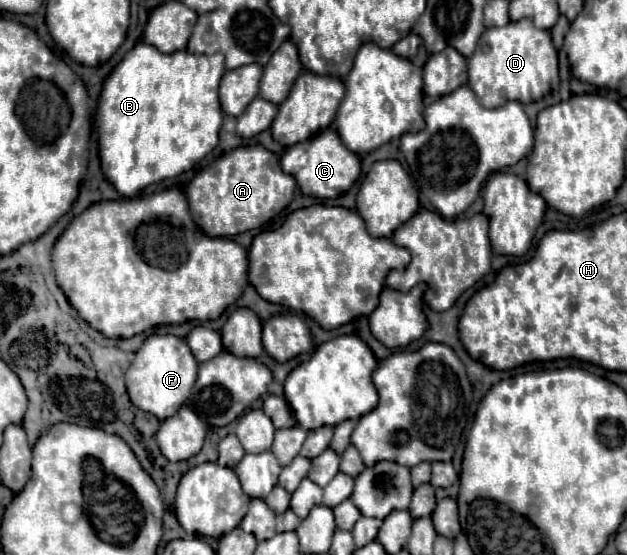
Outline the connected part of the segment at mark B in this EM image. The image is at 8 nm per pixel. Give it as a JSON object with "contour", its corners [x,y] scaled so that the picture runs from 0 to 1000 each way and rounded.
{"contour":[[[335,41],[325,74],[332,81],[329,92],[281,92],[271,99],[255,95],[236,77],[220,77],[198,99],[195,114],[166,146],[152,211],[158,279],[169,323],[195,355],[217,355],[230,337],[242,330],[255,330],[262,323],[274,323],[293,308],[303,308],[348,261],[348,236],[357,211],[348,182],[348,153],[354,135],[368,124],[360,124],[360,103],[354,92],[341,92],[335,85],[341,77],[341,56]]]}

